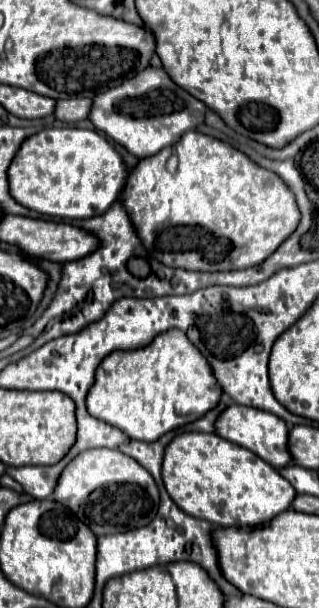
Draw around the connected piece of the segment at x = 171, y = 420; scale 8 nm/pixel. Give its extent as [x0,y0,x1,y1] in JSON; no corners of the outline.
[86,329,222,441]

